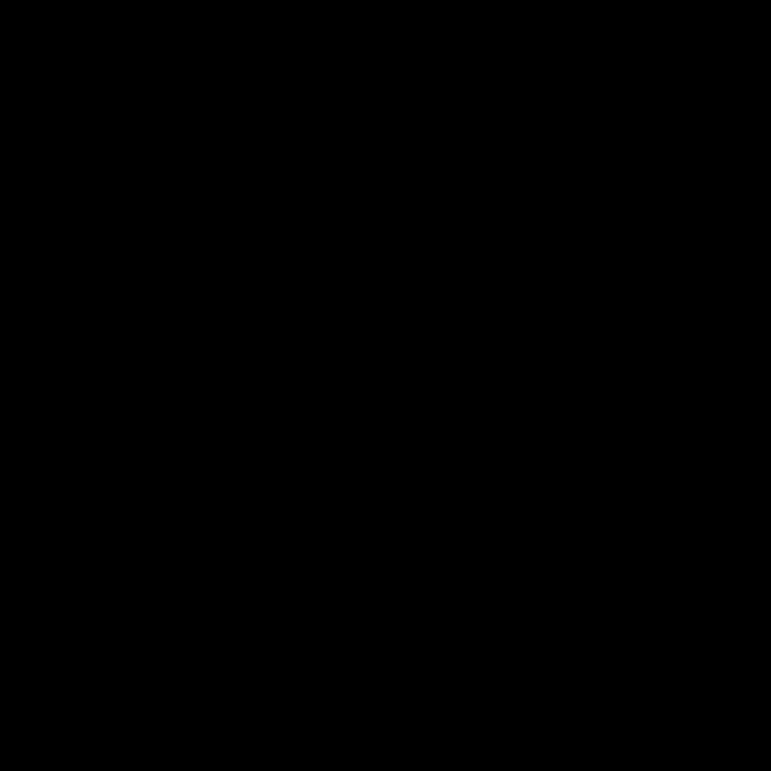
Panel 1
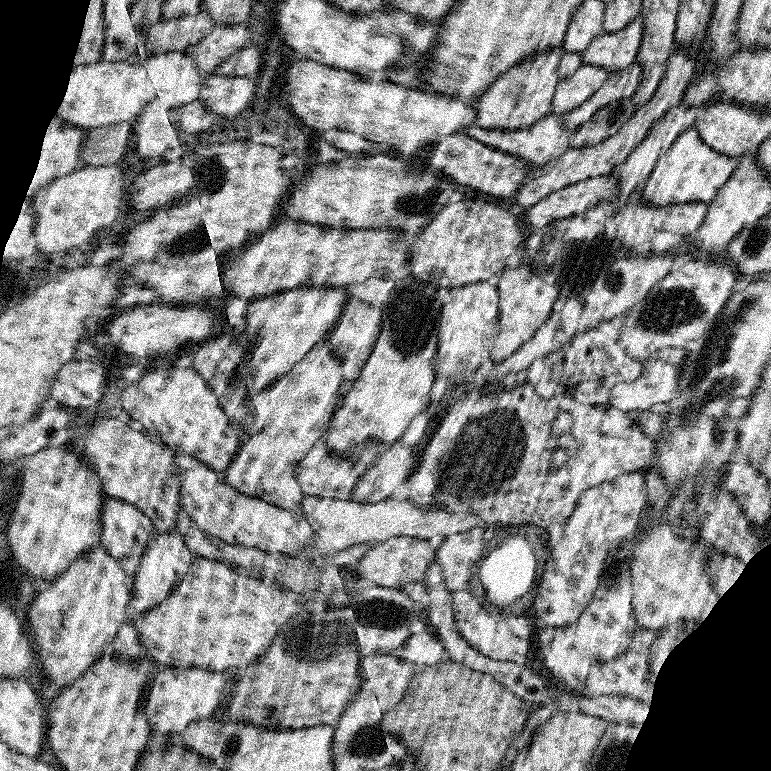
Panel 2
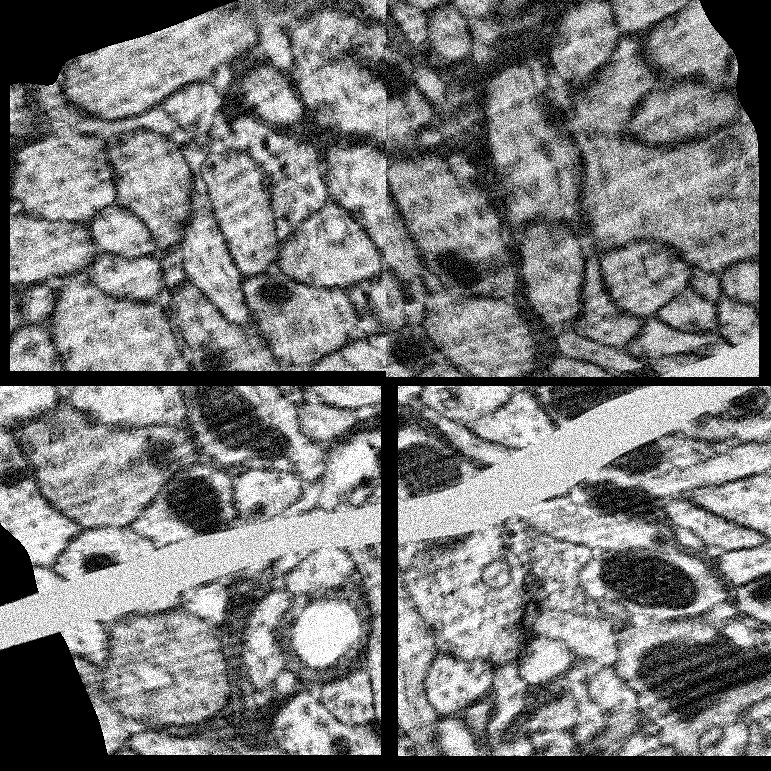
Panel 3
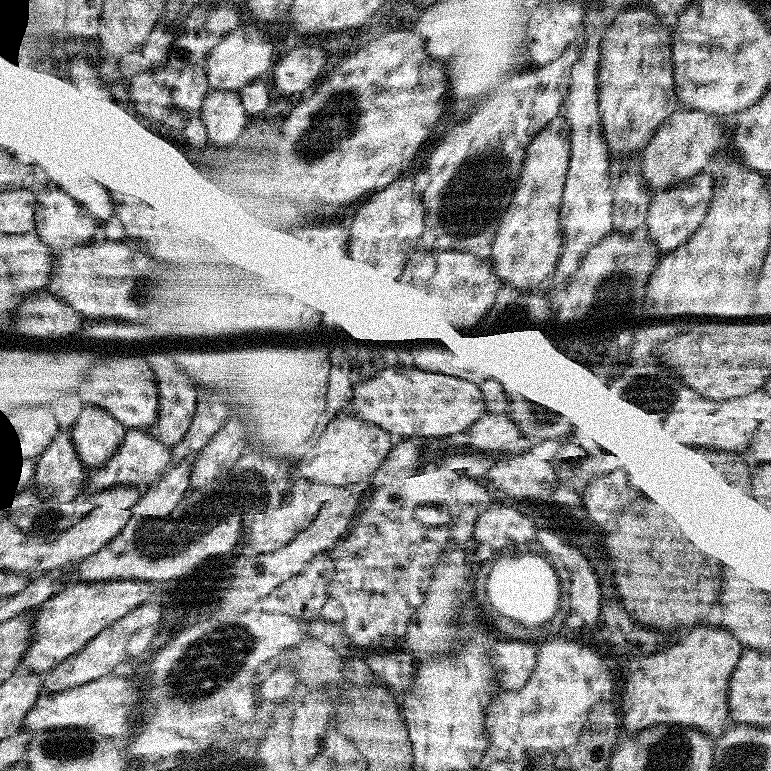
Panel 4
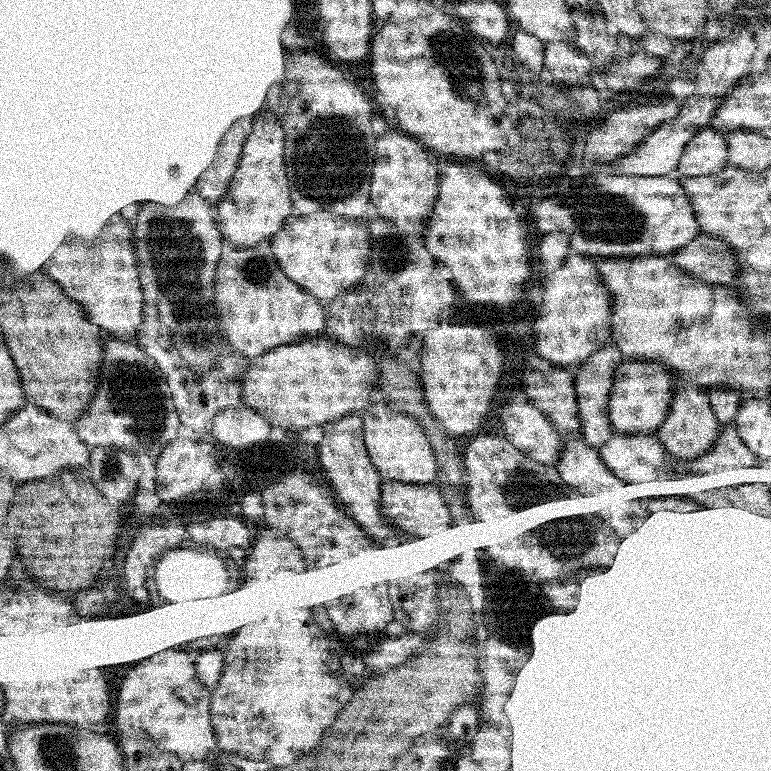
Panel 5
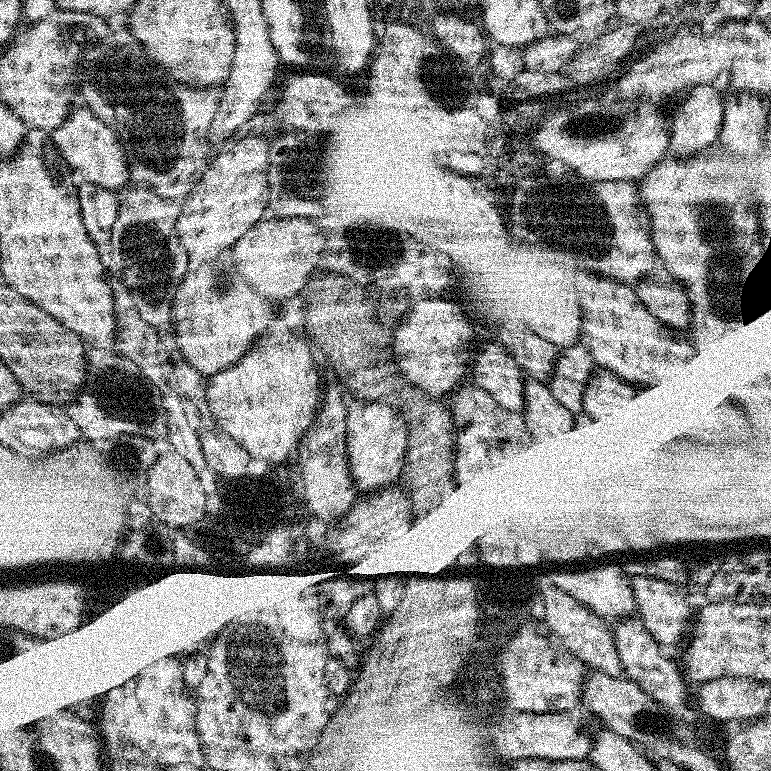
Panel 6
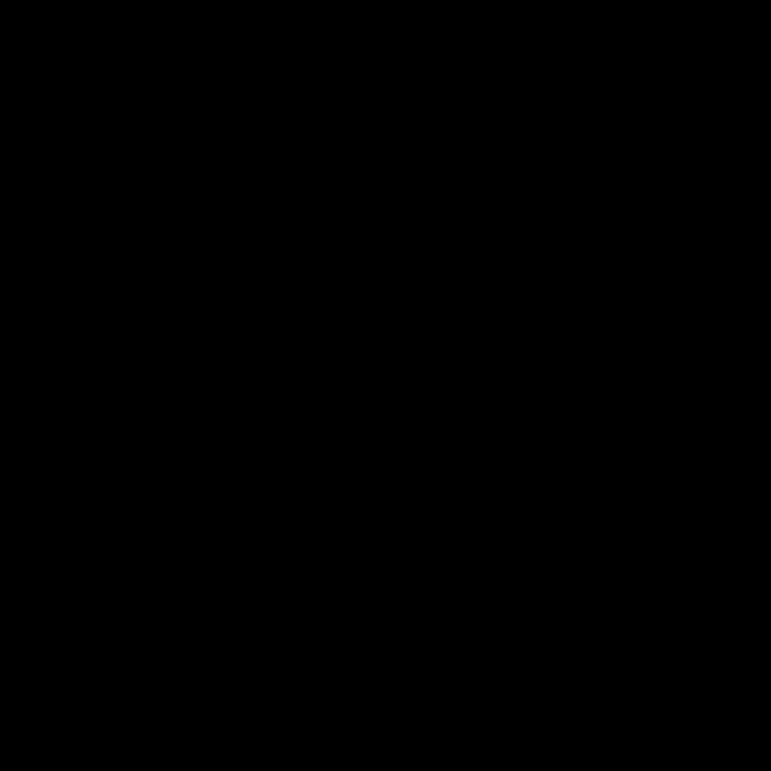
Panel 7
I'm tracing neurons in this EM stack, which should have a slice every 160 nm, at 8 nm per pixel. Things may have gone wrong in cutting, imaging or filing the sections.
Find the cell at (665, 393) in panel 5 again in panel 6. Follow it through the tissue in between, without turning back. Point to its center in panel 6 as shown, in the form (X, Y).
(616, 400)

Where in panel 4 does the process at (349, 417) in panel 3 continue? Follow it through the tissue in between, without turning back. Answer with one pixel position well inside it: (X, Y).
(491, 430)

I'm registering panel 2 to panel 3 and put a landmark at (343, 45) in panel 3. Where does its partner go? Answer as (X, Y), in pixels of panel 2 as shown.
(150, 250)

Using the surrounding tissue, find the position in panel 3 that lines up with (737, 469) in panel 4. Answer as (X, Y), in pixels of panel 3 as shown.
(107, 638)

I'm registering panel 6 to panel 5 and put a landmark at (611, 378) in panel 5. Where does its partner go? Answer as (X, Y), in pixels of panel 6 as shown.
(601, 373)

